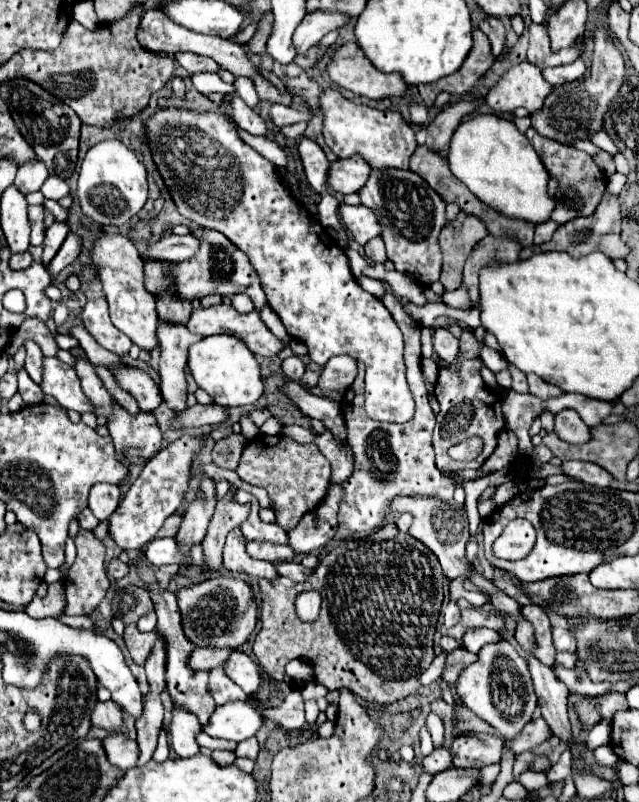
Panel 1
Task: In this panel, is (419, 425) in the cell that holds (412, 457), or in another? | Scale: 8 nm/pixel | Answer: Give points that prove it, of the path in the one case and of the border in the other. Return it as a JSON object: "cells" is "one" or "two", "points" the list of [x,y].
{"cells":"one","points":[[413,433]]}

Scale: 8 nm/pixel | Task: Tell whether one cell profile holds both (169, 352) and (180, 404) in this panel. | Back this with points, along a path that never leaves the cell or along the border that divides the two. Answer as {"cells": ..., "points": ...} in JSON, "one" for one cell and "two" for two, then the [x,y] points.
{"cells":"one","points":[[172,378]]}

